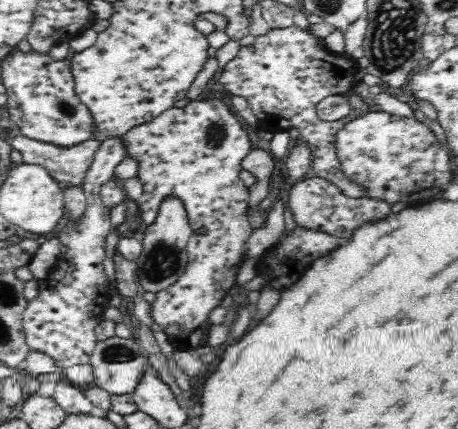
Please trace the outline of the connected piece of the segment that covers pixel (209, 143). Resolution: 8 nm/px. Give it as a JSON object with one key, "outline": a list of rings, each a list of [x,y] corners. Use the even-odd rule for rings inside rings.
{"outline":[[[217,96],[206,100],[192,100],[184,108],[170,108],[154,120],[131,128],[120,135],[119,139],[122,141],[125,157],[132,158],[137,164],[135,177],[142,188],[140,196],[136,198],[138,220],[142,224],[150,224],[158,212],[160,203],[168,195],[182,199],[188,211],[189,223],[194,232],[189,238],[186,268],[172,286],[157,292],[156,300],[152,303],[152,314],[156,323],[167,328],[164,332],[172,340],[174,348],[178,345],[182,349],[196,349],[198,345],[206,343],[206,326],[210,324],[208,314],[237,284],[236,273],[244,262],[242,250],[253,228],[246,219],[249,187],[241,180],[239,172],[243,169],[242,161],[257,144],[252,142],[248,130],[238,121],[238,116]]]}

